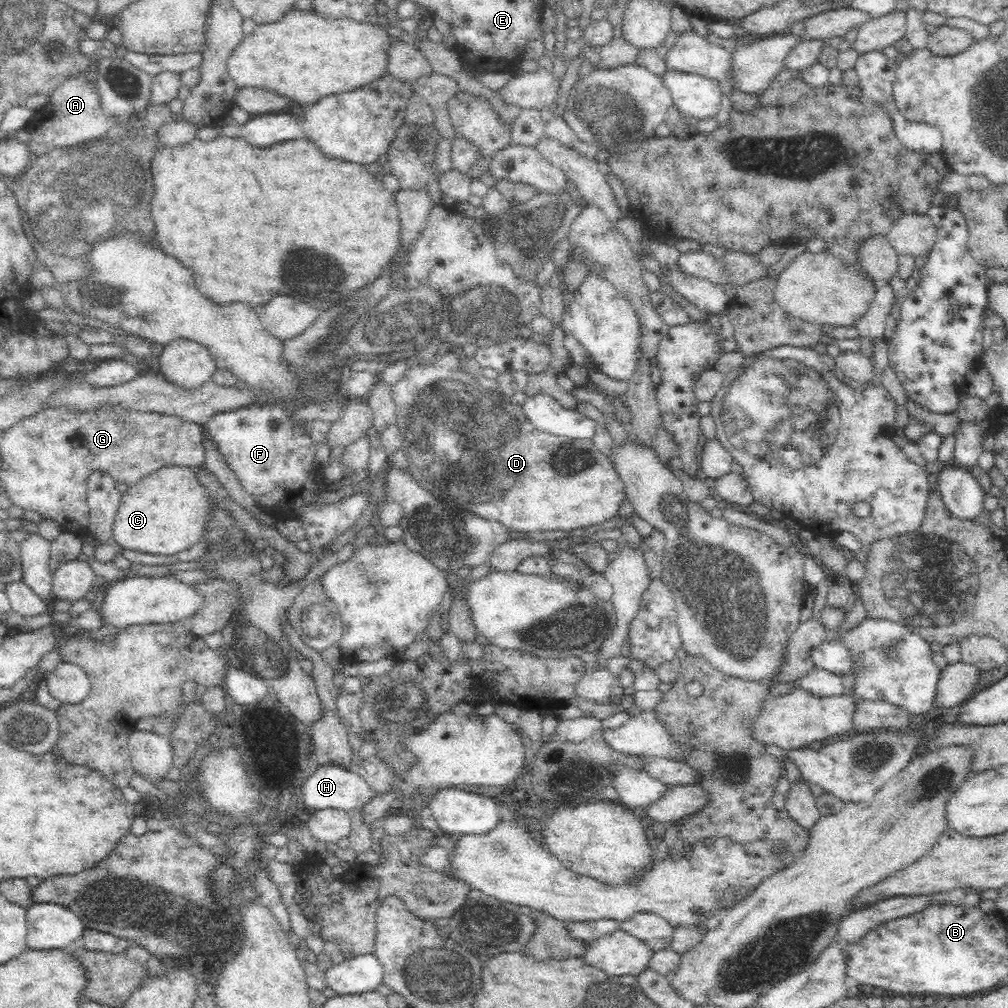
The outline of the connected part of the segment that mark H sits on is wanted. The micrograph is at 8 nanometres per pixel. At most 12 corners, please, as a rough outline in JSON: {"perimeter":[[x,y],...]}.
{"perimeter":[[330,761],[305,773],[310,811],[363,808],[375,790]]}

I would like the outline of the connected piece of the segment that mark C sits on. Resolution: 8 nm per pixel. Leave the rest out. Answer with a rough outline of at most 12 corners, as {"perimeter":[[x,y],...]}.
{"perimeter":[[194,467],[124,492],[112,539],[170,556],[204,541],[214,500]]}

